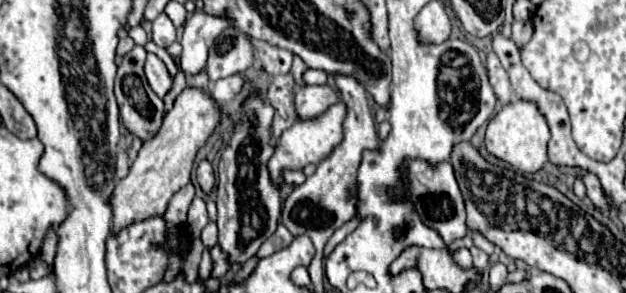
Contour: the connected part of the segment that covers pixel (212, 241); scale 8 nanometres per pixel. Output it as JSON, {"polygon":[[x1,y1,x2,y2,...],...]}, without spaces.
{"polygon":[[210,221,200,235,204,247,209,250,218,242,218,228,215,222]]}

